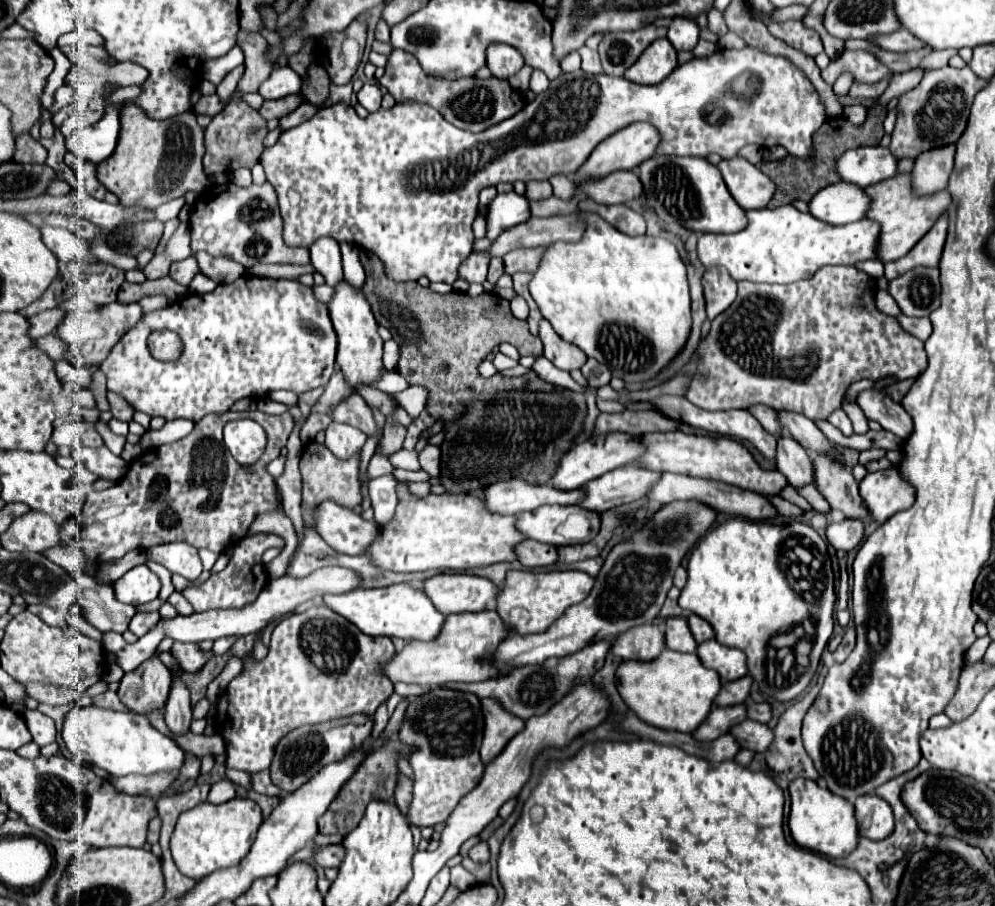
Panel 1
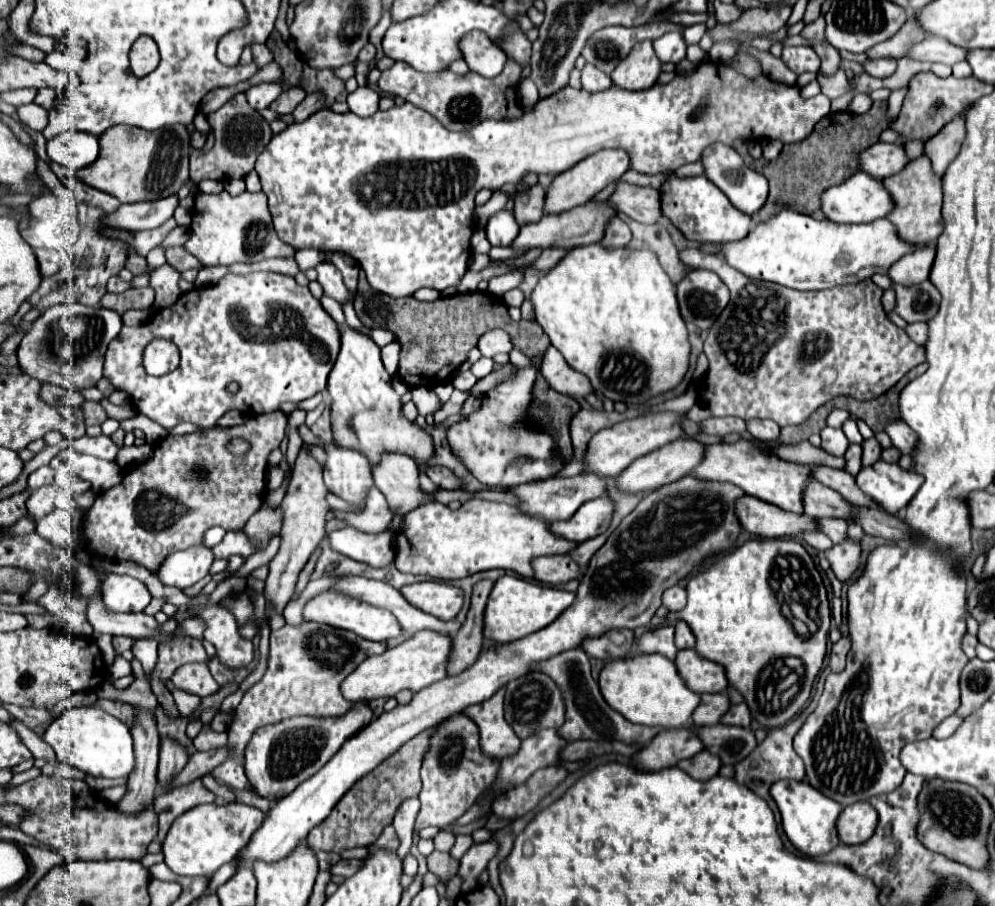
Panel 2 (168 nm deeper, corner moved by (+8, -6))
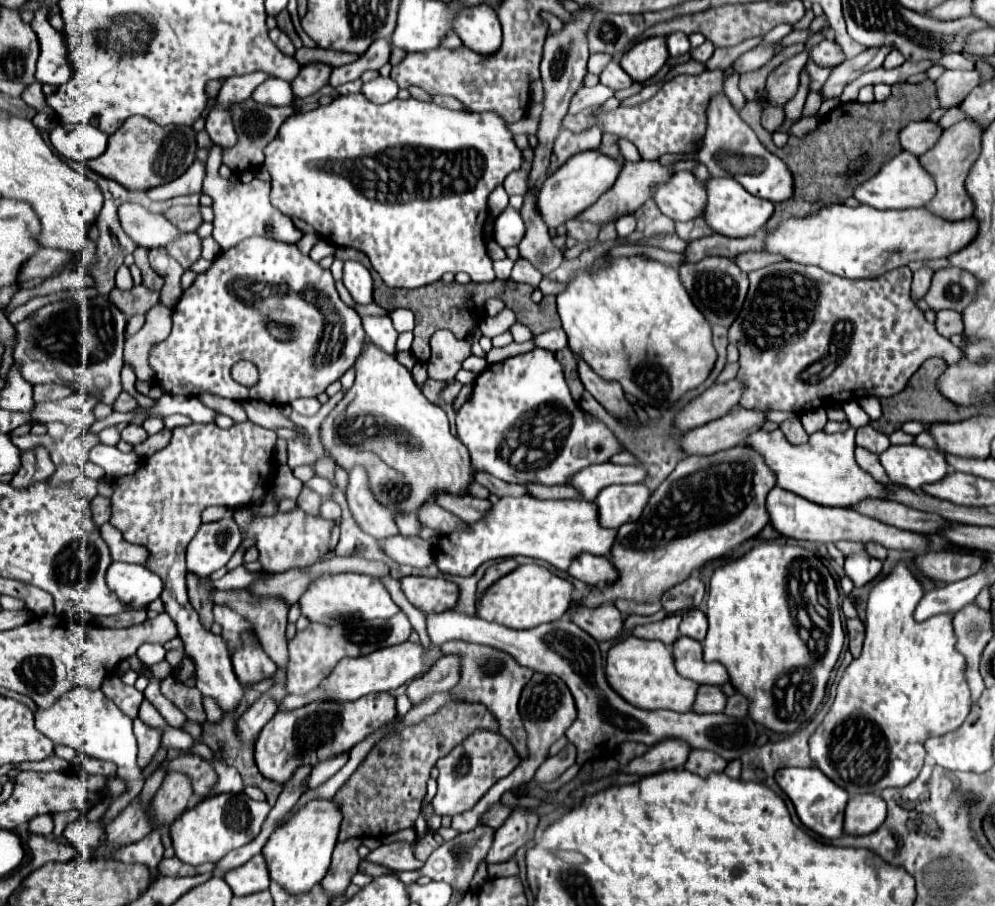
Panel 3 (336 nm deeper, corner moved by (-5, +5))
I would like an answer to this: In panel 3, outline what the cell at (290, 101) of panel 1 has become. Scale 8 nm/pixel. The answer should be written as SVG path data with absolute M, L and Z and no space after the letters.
M326 63L304 65L298 73L298 77L290 83L294 97L308 97L308 95L318 93L328 83L330 71L332 71L332 67Z

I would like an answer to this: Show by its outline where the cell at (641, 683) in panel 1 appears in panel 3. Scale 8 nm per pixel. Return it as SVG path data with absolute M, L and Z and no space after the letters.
M628 637L620 643L616 643L606 657L606 677L610 687L624 697L630 705L642 707L642 709L670 709L686 713L692 709L696 695L698 695L698 683L682 677L676 671L672 651L662 645L662 641L648 641L638 637Z

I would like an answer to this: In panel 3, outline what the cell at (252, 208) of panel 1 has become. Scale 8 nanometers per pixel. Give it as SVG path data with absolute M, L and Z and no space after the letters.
M212 147L210 157L206 161L206 177L202 191L214 199L214 233L212 237L222 247L222 251L232 249L240 241L248 237L266 237L282 243L296 243L300 241L302 233L294 227L292 219L280 213L270 203L270 183L268 181L252 181L250 185L244 185L240 181L228 181L218 175L218 169L222 165L222 147Z

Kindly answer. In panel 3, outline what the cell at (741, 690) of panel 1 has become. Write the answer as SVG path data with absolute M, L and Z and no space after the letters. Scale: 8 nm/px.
M700 685L698 699L694 703L696 713L722 713L726 705L726 695L716 685Z

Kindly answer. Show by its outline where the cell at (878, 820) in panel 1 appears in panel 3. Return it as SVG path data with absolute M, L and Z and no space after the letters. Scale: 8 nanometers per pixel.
M858 795L852 797L846 805L844 833L848 835L866 835L878 829L886 819L886 801L878 795Z

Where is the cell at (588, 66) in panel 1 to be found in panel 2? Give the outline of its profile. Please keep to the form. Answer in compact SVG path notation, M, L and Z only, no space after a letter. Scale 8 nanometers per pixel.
M587 64L583 68L581 80L583 80L583 88L587 92L603 92L603 90L609 90L613 86L611 78L605 72L601 72L599 68L593 68L591 64Z

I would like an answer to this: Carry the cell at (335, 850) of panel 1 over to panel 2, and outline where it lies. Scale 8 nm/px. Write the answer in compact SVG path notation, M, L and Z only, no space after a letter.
M341 860L335 866L331 866L331 874L349 878L349 876L353 876L361 868L361 864L363 864L363 860Z

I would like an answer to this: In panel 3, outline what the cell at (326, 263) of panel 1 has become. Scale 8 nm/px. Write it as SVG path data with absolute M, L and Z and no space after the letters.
M344 261L342 281L356 303L370 303L372 301L372 275L362 263Z

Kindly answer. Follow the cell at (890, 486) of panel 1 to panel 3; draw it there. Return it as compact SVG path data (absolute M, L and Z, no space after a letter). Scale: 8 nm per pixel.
M914 443L890 445L880 455L880 463L892 483L904 485L912 491L918 491L928 483L936 483L948 473L942 453L936 449L922 449Z

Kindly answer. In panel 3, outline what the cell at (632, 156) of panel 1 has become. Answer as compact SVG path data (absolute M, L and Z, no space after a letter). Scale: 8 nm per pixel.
M598 149L582 151L572 155L556 173L552 173L544 183L542 189L538 191L538 211L548 227L558 227L566 223L568 219L576 217L576 213L582 213L586 207L596 203L596 199L608 191L618 173L622 171L622 163L614 161L614 157L606 157Z

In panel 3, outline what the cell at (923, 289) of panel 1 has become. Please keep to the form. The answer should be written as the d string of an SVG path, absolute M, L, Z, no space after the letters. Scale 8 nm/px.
M944 267L932 277L932 285L924 297L932 311L956 309L962 311L976 295L976 279L962 269Z

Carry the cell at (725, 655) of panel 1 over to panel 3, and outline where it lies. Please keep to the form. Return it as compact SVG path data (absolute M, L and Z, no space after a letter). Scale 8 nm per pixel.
M680 637L674 643L674 659L678 673L700 685L724 685L730 679L722 663L704 661L702 645L690 637Z

